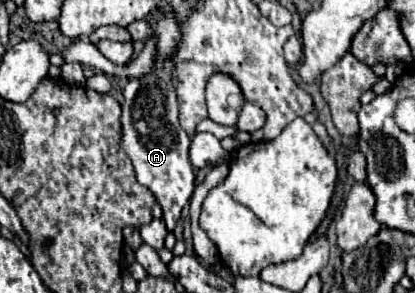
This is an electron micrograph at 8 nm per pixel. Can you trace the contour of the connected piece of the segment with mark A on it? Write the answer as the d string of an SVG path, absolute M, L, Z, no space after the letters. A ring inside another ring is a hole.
M158 60L158 72L142 80L130 80L124 88L122 104L122 148L130 156L136 178L150 188L164 212L168 232L174 230L182 208L194 192L194 168L188 156L190 136L180 128L174 84L170 80L170 60Z

